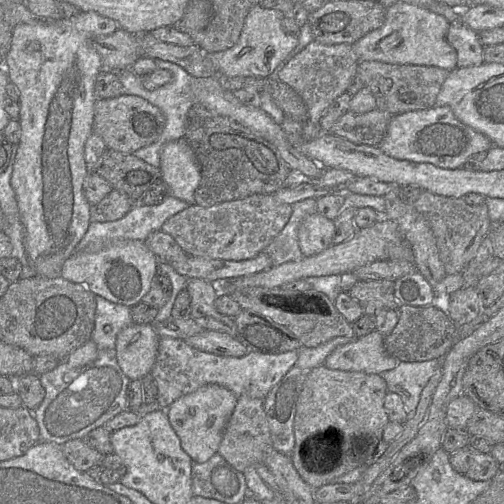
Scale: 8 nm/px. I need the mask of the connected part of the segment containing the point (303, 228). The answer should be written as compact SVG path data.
M314 212L308 215L298 229L298 243L303 256L318 254L332 245L335 228L329 218Z

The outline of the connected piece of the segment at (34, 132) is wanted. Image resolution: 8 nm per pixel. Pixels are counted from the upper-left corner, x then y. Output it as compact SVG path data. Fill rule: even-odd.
M93 11L80 12L78 15L70 18L48 21L40 25L18 24L12 28L11 43L5 55L3 67L6 70L9 81L14 83L19 91L18 104L20 106L20 112L18 121L21 126L21 136L18 142L18 149L10 182L16 197L20 220L24 228L24 247L26 255L29 265L35 271L35 276L45 278L60 277L64 262L75 253L77 245L87 232L91 222L90 204L85 198L83 191L85 179L90 173L84 159L84 145L89 135L93 132L94 103L96 100L94 85L96 75L101 70L101 58L97 51L90 46L90 39L94 35L110 35L118 28L119 26L114 20L101 16Z

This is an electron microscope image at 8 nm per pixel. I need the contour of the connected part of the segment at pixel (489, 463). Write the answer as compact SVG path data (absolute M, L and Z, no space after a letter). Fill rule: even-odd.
M465 447L450 455L450 464L459 474L475 481L489 480L499 469L490 453L480 453Z

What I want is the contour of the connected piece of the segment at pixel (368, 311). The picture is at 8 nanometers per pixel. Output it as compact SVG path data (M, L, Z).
M358 281L347 293L362 306L364 314L374 316L382 309L398 310L395 281Z

